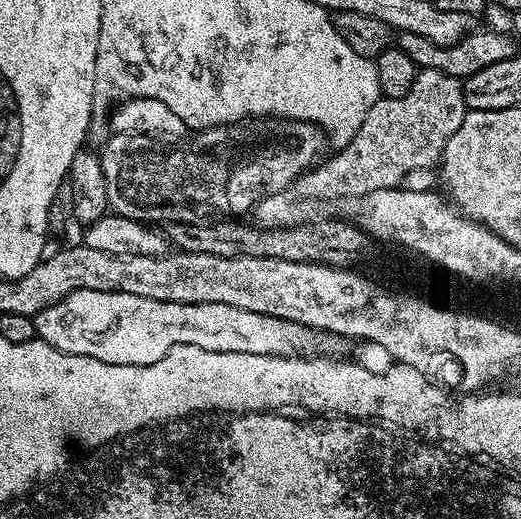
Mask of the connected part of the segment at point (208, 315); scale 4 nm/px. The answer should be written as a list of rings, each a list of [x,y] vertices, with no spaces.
[[[79,289],[66,299],[44,307],[35,316],[37,338],[63,353],[95,357],[111,365],[151,365],[179,345],[195,345],[219,353],[255,353],[309,357],[314,353],[333,353],[338,336],[314,331],[295,321],[235,309],[218,303],[176,303],[135,297],[135,293]]]

